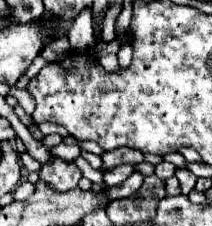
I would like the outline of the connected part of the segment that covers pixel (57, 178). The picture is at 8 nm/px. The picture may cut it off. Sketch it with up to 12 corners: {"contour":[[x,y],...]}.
{"contour":[[52,157],[40,179],[58,191],[78,187],[82,171],[74,163]]}

